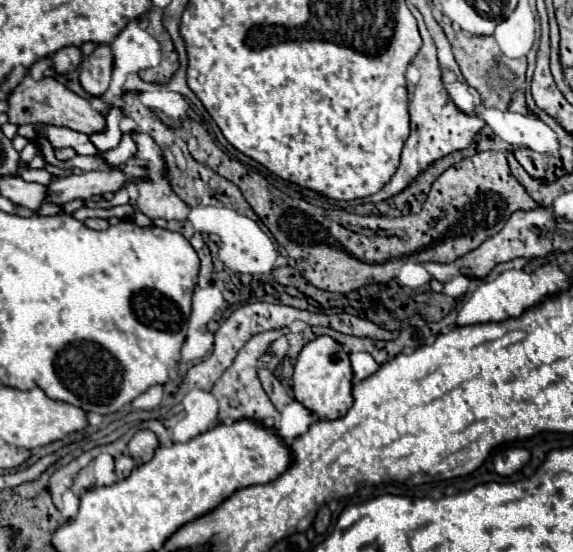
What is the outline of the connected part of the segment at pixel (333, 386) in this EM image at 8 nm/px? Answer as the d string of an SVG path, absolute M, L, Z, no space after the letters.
M318 337L310 341L294 363L292 391L298 403L302 403L318 419L338 419L352 407L352 367L350 357L332 337Z

